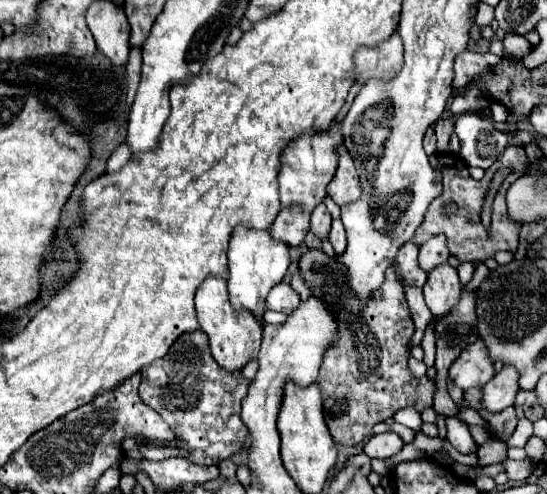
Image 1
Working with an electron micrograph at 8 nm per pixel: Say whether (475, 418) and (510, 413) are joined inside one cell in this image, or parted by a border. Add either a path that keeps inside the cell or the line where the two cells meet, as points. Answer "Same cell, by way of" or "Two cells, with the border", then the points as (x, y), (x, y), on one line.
Two cells, with the border (480, 412), (480, 416), (482, 416), (482, 418), (484, 418), (484, 420), (486, 420), (491, 426), (492, 433)

